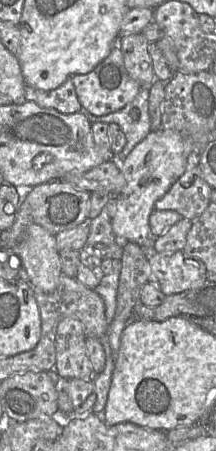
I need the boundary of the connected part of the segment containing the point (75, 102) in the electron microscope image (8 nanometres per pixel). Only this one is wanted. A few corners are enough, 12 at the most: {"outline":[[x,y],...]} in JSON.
{"outline":[[72,77],[50,91],[26,84],[24,97],[63,114],[82,110]]}

